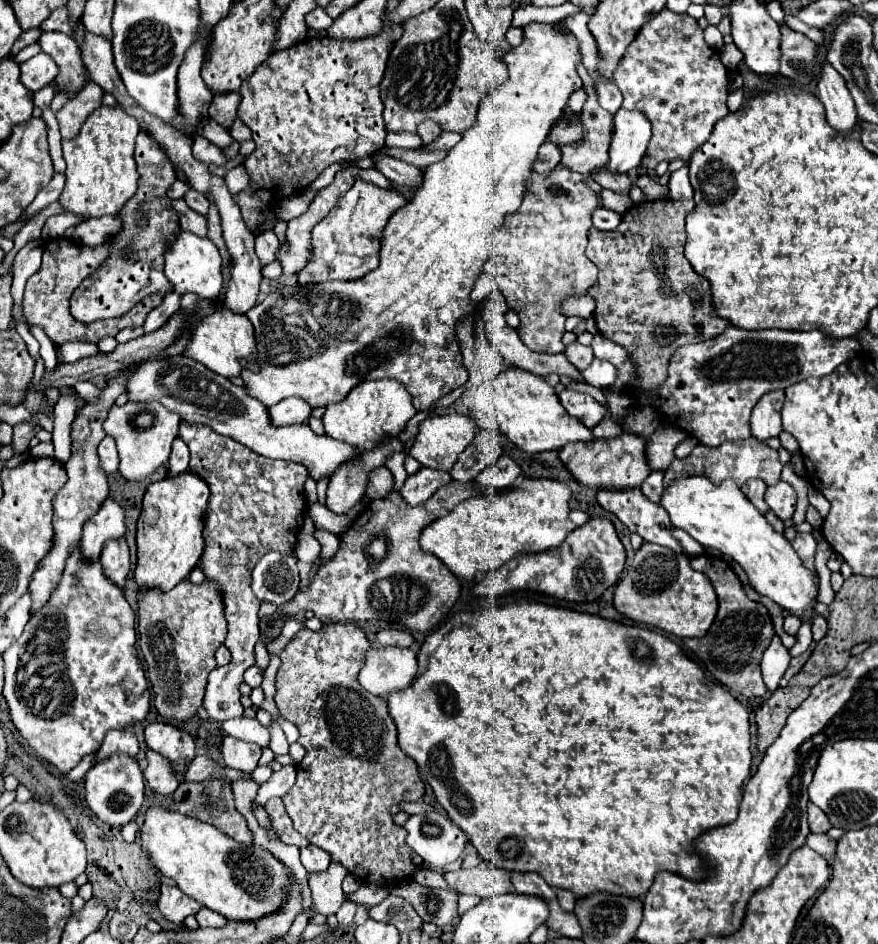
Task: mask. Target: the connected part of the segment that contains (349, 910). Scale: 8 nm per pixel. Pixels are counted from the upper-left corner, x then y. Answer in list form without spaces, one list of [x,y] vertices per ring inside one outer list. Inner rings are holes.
[[[345,900],[343,906],[337,910],[337,922],[339,926],[351,926],[353,924],[353,916],[355,916],[355,910],[357,910],[357,904],[355,902],[349,902]]]

